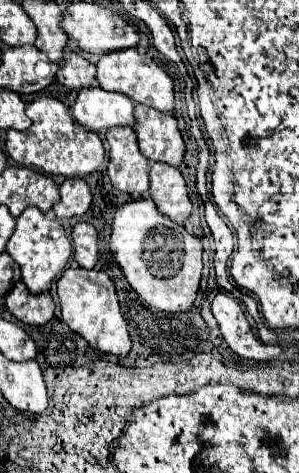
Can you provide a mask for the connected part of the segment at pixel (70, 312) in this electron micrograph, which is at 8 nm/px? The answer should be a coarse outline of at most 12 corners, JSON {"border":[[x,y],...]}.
{"border":[[105,272],[57,280],[63,322],[91,348],[127,358],[133,342]]}

